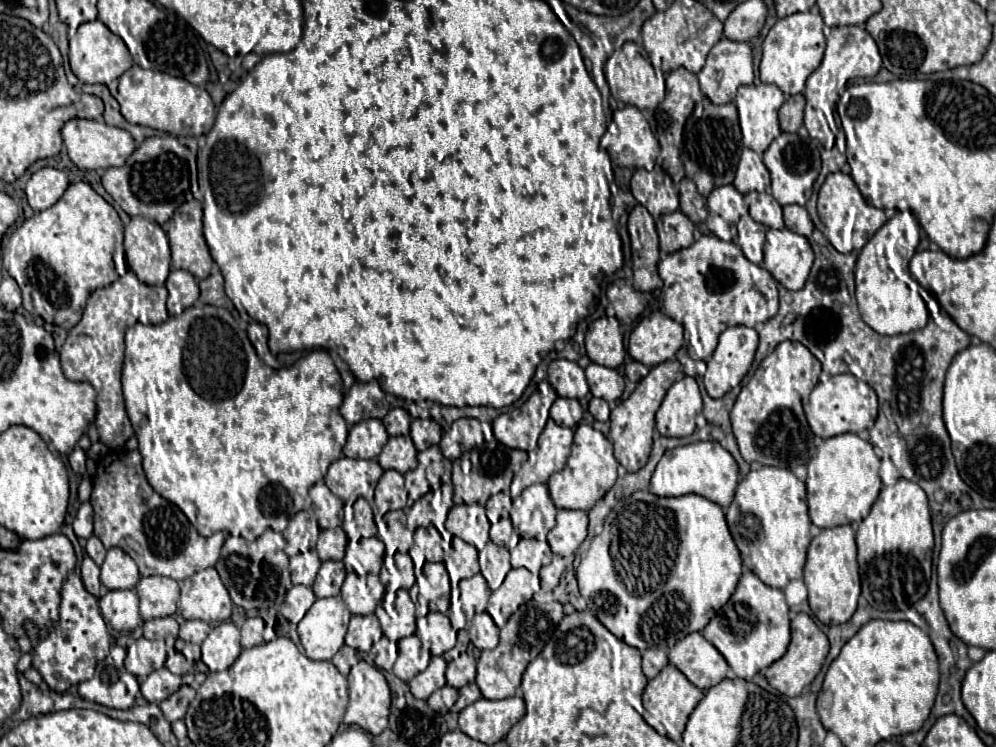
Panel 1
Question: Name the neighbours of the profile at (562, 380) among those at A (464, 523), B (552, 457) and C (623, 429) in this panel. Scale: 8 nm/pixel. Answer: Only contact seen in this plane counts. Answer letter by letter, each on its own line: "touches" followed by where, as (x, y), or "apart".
A: apart
B: apart
C: apart

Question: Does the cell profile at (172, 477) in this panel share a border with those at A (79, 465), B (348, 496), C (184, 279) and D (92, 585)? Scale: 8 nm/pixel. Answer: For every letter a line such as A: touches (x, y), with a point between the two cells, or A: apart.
A: apart
B: touches (329, 465)
C: touches (186, 308)
D: apart

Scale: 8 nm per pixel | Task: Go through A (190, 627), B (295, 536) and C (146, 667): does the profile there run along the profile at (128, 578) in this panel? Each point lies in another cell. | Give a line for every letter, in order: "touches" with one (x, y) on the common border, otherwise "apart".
A: apart
B: apart
C: apart

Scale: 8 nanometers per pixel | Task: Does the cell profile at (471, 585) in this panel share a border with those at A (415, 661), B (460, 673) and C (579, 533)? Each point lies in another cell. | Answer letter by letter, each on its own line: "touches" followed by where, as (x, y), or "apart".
A: apart
B: apart
C: apart

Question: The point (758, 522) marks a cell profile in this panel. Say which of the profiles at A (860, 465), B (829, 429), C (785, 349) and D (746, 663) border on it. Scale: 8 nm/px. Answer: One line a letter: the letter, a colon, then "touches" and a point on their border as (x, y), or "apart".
A: touches (807, 505)
B: apart
C: touches (776, 466)
D: touches (763, 581)

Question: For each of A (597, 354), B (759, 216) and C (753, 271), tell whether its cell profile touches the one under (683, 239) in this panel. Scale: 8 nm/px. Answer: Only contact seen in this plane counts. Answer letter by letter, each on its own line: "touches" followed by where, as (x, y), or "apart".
A: apart
B: apart
C: touches (680, 249)

